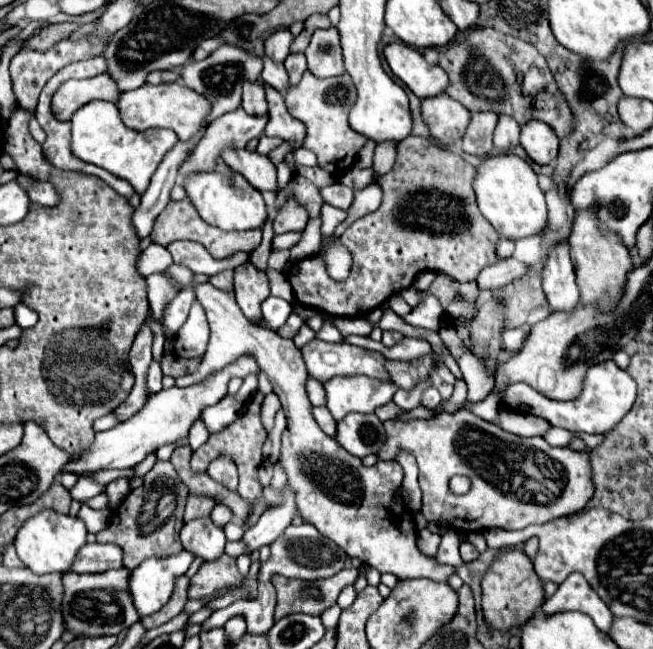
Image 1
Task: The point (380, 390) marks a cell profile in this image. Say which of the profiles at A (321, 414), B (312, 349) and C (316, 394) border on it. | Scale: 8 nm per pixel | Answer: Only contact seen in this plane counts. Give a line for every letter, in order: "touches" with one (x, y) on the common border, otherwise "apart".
A: touches (331, 413)
B: touches (357, 374)
C: touches (324, 394)

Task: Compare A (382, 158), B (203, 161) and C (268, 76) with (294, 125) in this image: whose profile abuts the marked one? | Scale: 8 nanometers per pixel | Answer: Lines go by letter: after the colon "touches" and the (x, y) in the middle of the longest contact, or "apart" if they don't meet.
A: apart
B: touches (266, 124)
C: touches (274, 88)

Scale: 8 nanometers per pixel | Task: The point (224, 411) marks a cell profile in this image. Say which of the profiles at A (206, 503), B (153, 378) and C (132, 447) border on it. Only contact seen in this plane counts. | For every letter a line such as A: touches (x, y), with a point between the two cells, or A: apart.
A: apart
B: apart
C: touches (210, 406)

